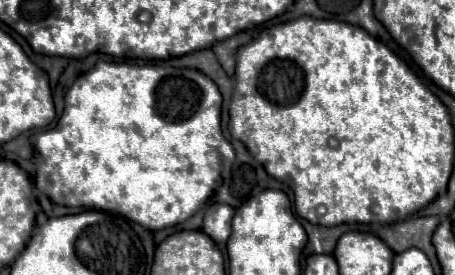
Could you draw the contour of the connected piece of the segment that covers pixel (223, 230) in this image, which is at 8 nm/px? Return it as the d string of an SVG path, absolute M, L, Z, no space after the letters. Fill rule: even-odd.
M212 204L204 214L204 226L202 230L214 240L214 242L226 242L230 236L230 220L234 216L234 210L228 204Z

